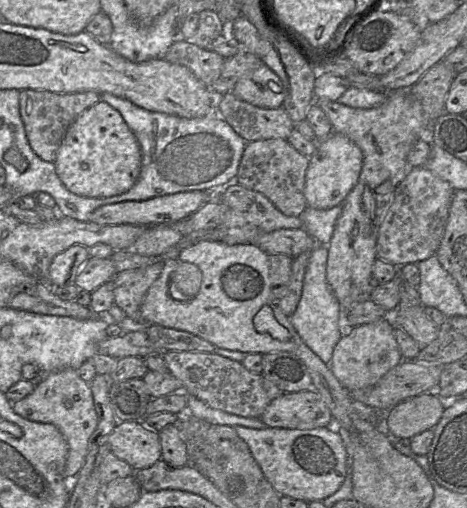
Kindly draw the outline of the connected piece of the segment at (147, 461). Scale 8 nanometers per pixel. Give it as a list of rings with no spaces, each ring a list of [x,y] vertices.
[[[142,421],[118,422],[109,436],[110,451],[127,462],[135,471],[151,467],[162,459],[159,432],[148,428]]]

